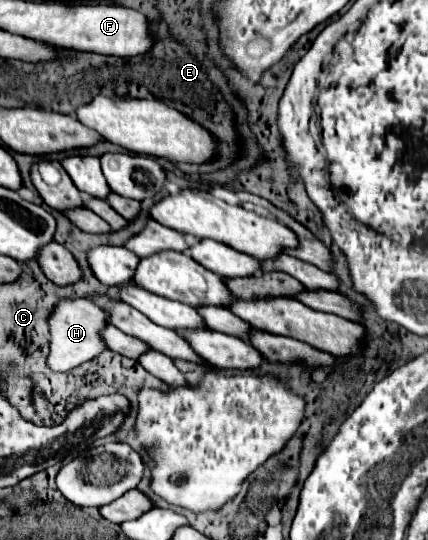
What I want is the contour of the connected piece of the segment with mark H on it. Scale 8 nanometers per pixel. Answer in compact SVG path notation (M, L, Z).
M60 300L48 320L50 326L50 356L48 366L56 372L68 372L106 350L106 342L100 336L100 330L106 328L106 312L90 300Z

